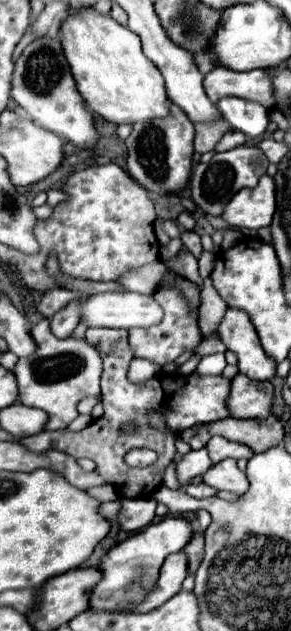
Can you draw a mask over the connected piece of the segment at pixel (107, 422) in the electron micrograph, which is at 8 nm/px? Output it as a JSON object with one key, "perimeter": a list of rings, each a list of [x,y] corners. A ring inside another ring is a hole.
{"perimeter":[[[91,327],[87,330],[87,340],[91,346],[97,348],[103,360],[103,374],[101,374],[101,394],[103,394],[103,408],[105,414],[93,420],[85,430],[71,432],[39,432],[37,436],[27,436],[21,440],[23,446],[35,452],[45,450],[63,450],[73,458],[91,458],[97,464],[97,472],[107,480],[107,484],[115,486],[119,498],[141,498],[153,494],[163,484],[163,472],[167,464],[175,456],[175,438],[183,428],[189,428],[199,422],[213,422],[227,418],[229,412],[225,408],[225,400],[229,396],[229,380],[223,376],[153,376],[143,384],[131,384],[127,380],[127,370],[133,360],[129,352],[128,331]],[[157,410],[163,414],[169,434],[163,434],[147,424],[145,412]],[[125,424],[133,424],[135,432],[123,432]],[[133,448],[151,448],[159,454],[159,460],[147,468],[131,468],[125,464],[125,454]]]}

